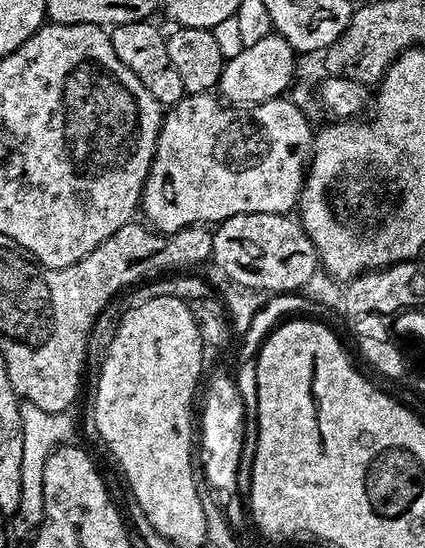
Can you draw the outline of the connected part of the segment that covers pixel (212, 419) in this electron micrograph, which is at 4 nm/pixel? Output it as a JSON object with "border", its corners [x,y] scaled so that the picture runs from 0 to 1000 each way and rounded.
{"border":[[[513,681],[489,703],[475,746],[475,768],[466,786],[475,801],[466,805],[466,834],[475,838],[480,863],[492,885],[522,900],[532,916],[529,943],[539,956],[555,958],[567,943],[565,914],[553,905],[560,889],[560,863],[574,823],[574,763],[579,752],[567,721],[558,714],[553,690],[544,682]]]}

